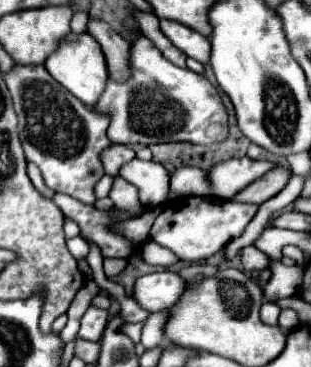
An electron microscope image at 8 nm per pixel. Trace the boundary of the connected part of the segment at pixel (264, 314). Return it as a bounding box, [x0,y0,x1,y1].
[261,302,281,326]

